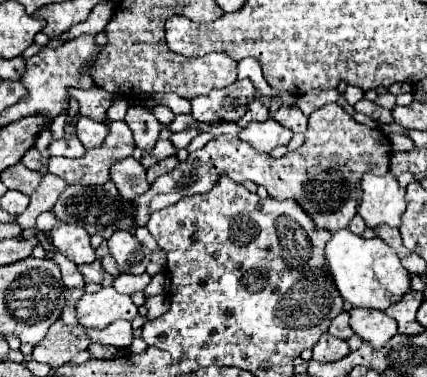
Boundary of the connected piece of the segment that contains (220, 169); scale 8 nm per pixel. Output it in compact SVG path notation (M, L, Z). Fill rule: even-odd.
M332 102L310 114L304 144L282 158L262 154L236 136L218 136L210 140L204 148L190 152L188 160L180 162L172 172L160 176L146 194L134 198L134 206L138 212L136 226L144 226L150 212L178 202L180 196L210 192L220 176L228 176L238 184L252 180L254 184L264 186L268 194L276 200L296 200L314 220L316 228L338 232L346 228L356 216L362 196L360 178L366 172L386 174L390 154L390 138L384 132L372 130L366 124L356 122L338 102Z

